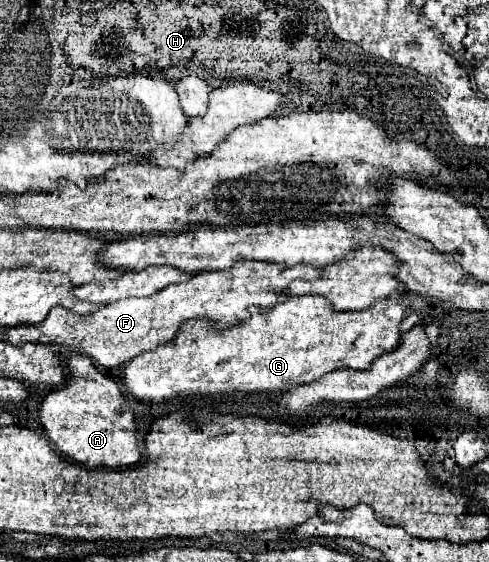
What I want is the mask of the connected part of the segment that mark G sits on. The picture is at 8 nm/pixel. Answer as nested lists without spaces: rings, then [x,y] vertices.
[[[294,296],[294,298],[286,298],[284,302],[280,302],[278,306],[270,306],[270,310],[252,310],[250,318],[246,318],[246,322],[238,322],[234,326],[228,326],[224,330],[216,330],[216,322],[206,322],[204,318],[194,318],[194,322],[186,322],[186,326],[182,326],[182,330],[178,330],[178,334],[174,336],[174,340],[158,346],[156,350],[150,352],[142,352],[136,358],[132,358],[130,362],[124,364],[124,384],[126,388],[138,398],[138,400],[148,400],[148,402],[164,402],[168,398],[180,396],[180,394],[224,394],[224,392],[258,392],[258,390],[292,390],[298,384],[310,384],[318,378],[322,378],[328,372],[340,370],[340,368],[354,368],[354,370],[368,370],[374,362],[374,358],[378,358],[384,352],[390,352],[398,346],[400,340],[400,332],[398,332],[398,324],[404,318],[404,308],[398,300],[394,298],[386,298],[382,302],[374,302],[372,308],[360,310],[360,312],[334,312],[330,310],[330,304],[326,302],[324,296]]]

